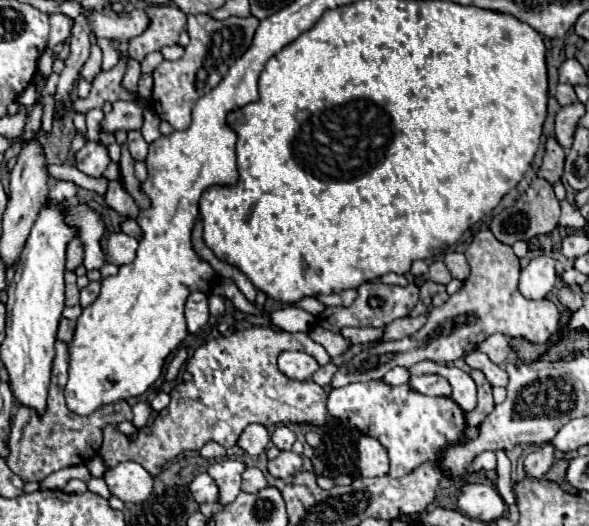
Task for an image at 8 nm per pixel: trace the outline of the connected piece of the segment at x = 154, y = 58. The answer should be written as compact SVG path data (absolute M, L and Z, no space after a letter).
M150 53L144 61L142 61L142 73L152 73L160 63L162 63L162 53Z

